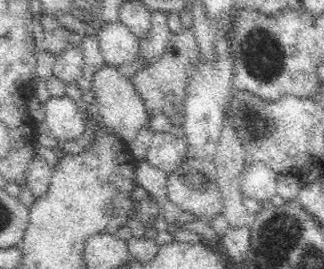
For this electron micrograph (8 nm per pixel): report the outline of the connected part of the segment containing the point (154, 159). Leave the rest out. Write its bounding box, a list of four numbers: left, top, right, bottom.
[145,132,185,172]

